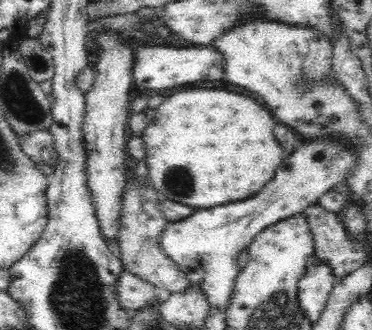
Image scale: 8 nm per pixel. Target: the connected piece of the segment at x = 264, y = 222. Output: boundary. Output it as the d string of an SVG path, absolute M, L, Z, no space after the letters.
M321 138L307 141L279 167L275 179L255 195L238 202L199 209L185 219L167 224L159 237L163 254L175 261L187 279L201 289L210 307L224 310L239 273L239 254L249 248L253 238L270 225L301 215L321 195L341 186L351 167L355 167L355 158L341 140Z

